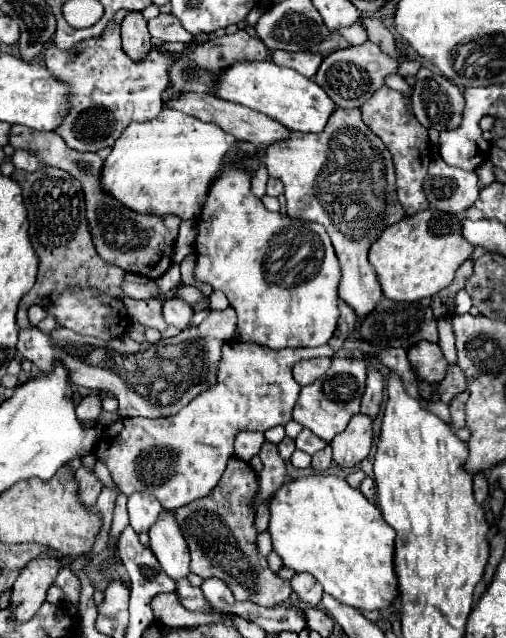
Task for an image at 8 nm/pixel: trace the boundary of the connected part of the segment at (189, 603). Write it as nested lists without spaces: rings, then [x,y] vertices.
[[[180,579],[178,581],[176,595],[178,595],[180,603],[184,605],[184,609],[188,609],[188,611],[212,611],[212,605],[204,597],[202,589],[200,587],[192,587],[188,579]]]

